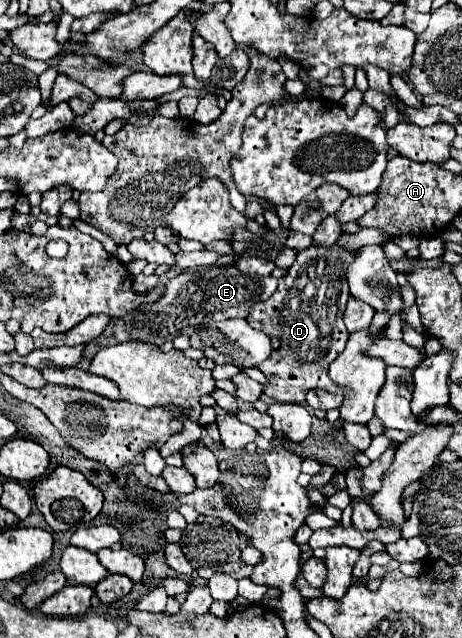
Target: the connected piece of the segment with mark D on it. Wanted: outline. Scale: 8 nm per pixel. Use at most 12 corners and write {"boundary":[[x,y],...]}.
{"boundary":[[305,248],[251,308],[273,346],[273,400],[345,394],[329,364],[349,336],[345,268],[359,250]]}

